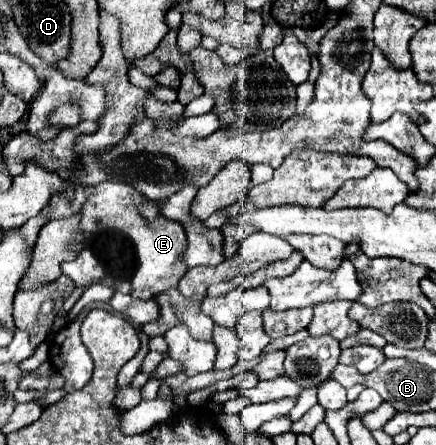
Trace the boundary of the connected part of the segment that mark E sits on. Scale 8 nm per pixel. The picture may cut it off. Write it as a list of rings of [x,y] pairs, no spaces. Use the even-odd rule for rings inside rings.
[[[106,180],[96,186],[84,188],[88,202],[82,208],[82,222],[80,228],[84,232],[98,232],[106,228],[122,230],[126,232],[138,254],[138,270],[132,278],[132,296],[150,300],[152,296],[156,298],[160,292],[166,292],[168,288],[178,286],[180,278],[186,274],[188,266],[184,264],[184,252],[186,252],[186,234],[184,228],[178,222],[164,220],[162,216],[156,220],[156,224],[144,224],[140,220],[140,214],[136,212],[136,204],[144,200],[140,192],[136,192],[130,184],[124,184],[120,181]]]

